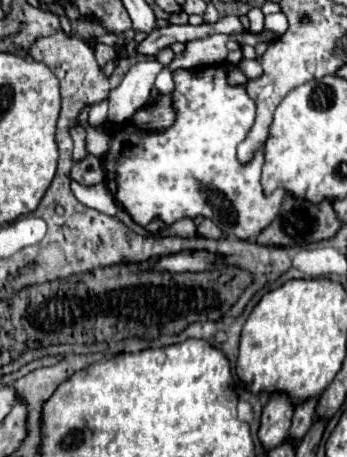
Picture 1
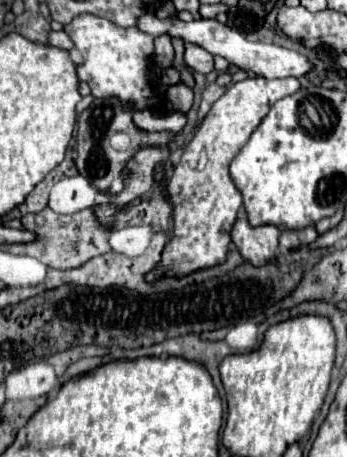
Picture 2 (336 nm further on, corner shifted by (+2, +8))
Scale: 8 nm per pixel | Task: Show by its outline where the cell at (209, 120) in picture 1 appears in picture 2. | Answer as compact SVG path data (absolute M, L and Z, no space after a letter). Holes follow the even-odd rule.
M239 216L231 232L231 238L237 250L241 252L241 256L253 266L269 264L277 256L279 228L271 228L271 226L251 228L247 224L247 218Z

